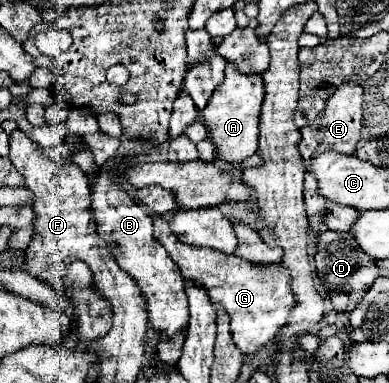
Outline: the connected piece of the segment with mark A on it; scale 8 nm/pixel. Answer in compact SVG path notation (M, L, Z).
M234 62L226 66L226 78L212 94L202 116L212 132L218 156L226 162L242 162L258 150L258 118L264 100L262 74L242 74Z

